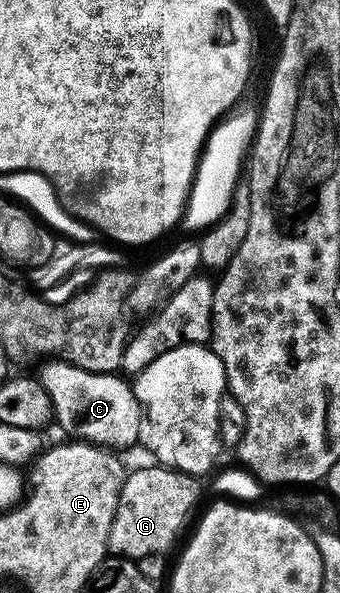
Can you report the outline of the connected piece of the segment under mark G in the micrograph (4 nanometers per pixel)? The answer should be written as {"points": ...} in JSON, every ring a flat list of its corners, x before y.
{"points":[[150,463,144,469,135,469,126,474,121,487,121,495,117,503,117,511,113,515,113,523,109,531,107,548,112,554,121,557,138,559,154,553,166,554,167,548,179,537,191,508,199,501,199,484,196,478,187,473,179,473,175,469,165,469,158,463]]}

